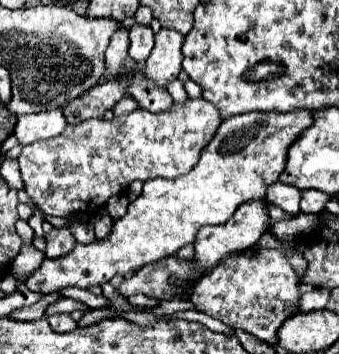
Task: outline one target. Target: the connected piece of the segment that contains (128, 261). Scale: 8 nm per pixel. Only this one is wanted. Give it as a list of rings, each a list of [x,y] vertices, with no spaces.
[[[266,111],[242,113],[222,121],[210,145],[202,151],[200,161],[182,177],[150,179],[144,183],[142,195],[128,205],[128,213],[118,219],[108,239],[96,239],[90,245],[76,245],[72,253],[60,259],[44,259],[40,269],[26,281],[30,291],[56,293],[64,287],[102,285],[116,273],[132,273],[146,263],[176,253],[194,237],[204,225],[226,223],[238,205],[266,197],[264,189],[278,181],[286,167],[288,147],[314,123],[312,113],[306,111]]]

